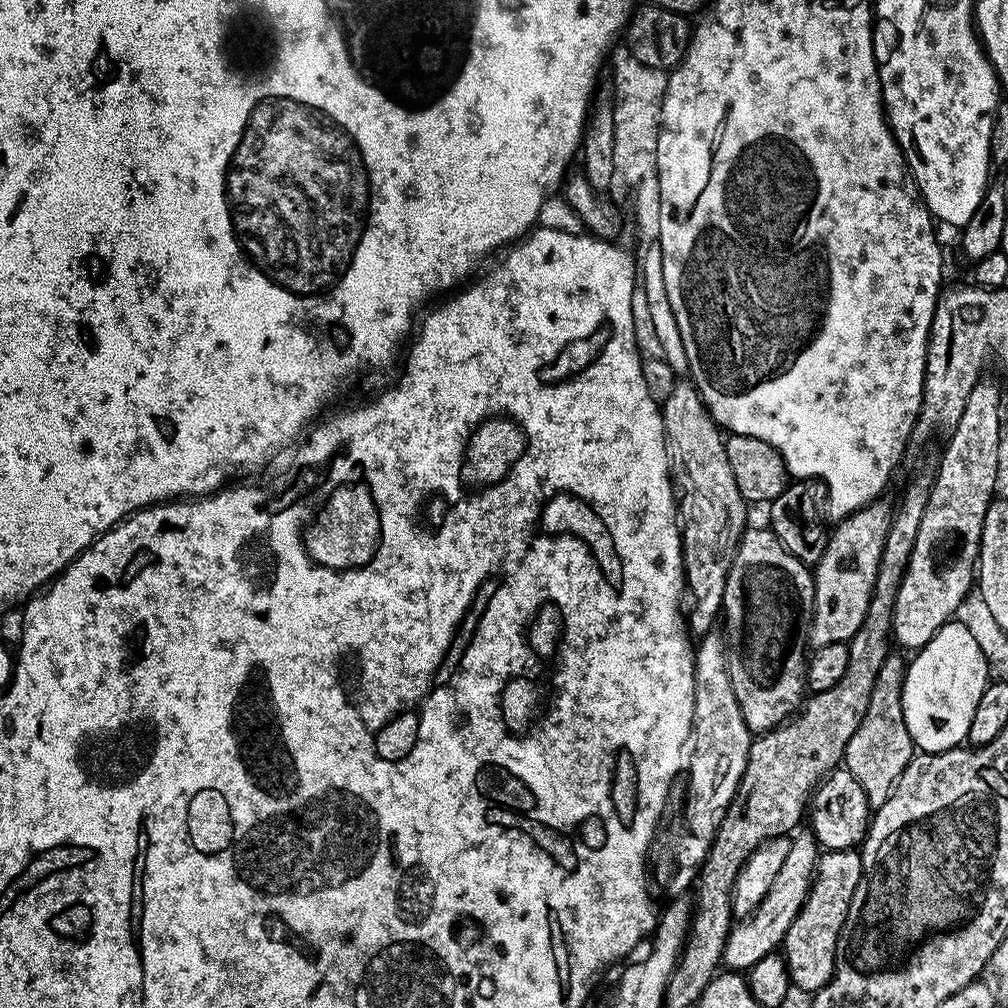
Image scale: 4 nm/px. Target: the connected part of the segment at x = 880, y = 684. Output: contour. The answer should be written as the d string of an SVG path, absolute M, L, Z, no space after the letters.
M889 654L878 670L878 682L874 682L874 694L870 694L870 706L866 706L866 718L862 726L854 730L854 738L846 742L843 767L848 769L868 796L869 809L881 808L892 788L898 782L902 770L912 761L914 745L910 730L906 730L906 718L902 714L902 690L906 671L905 657Z

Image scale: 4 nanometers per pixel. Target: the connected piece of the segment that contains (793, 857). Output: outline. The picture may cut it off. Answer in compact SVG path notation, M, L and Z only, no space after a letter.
M805 834L792 840L790 852L770 886L769 893L749 918L741 919L728 933L723 963L729 969L750 970L762 958L773 955L783 945L786 930L790 930L790 922L794 922L808 897L808 889L816 875L817 859L818 845L815 836Z

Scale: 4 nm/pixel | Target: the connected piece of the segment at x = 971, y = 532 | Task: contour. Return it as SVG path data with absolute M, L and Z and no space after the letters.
M982 378L974 386L974 390L970 390L970 398L966 398L966 410L962 410L962 418L958 418L958 426L952 429L947 437L948 445L944 448L944 457L940 460L940 468L935 469L936 481L932 484L930 490L930 498L926 502L926 514L922 514L922 526L918 526L918 542L914 542L914 554L910 554L910 562L906 566L906 574L902 578L902 586L898 586L898 598L894 602L894 622L892 623L892 635L897 645L901 644L904 648L912 648L911 650L919 650L926 646L926 642L930 642L930 638L934 638L934 634L942 625L948 623L957 615L956 611L960 608L960 603L968 596L968 591L973 591L974 577L978 572L978 557L980 554L980 539L982 538L982 526L986 518L986 510L991 506L995 492L995 478L998 469L998 444L1001 436L1002 424L1000 424L1000 388L994 381L989 378Z

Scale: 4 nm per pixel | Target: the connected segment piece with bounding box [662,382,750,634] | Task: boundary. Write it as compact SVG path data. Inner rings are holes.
M677 382L673 393L662 403L664 413L664 438L668 445L668 455L672 462L674 487L678 493L678 519L682 525L684 542L684 578L687 591L692 596L692 616L690 612L690 628L693 633L703 634L713 631L715 622L722 612L726 578L736 556L736 548L749 527L749 501L742 498L738 490L738 482L734 482L734 470L730 470L730 462L726 462L725 437L716 420L708 413L704 400L695 384Z

